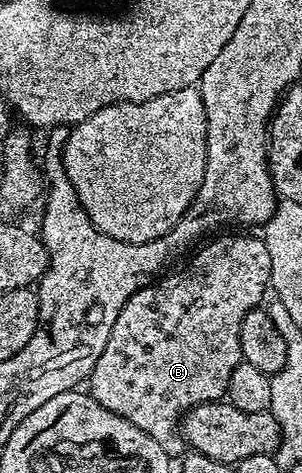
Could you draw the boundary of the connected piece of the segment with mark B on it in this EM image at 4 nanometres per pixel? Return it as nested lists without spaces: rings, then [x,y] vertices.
[[[239,231],[236,237],[219,237],[216,241],[209,242],[184,269],[179,269],[176,273],[171,274],[168,272],[152,281],[150,285],[146,285],[144,289],[137,290],[127,300],[125,307],[121,307],[121,315],[117,315],[117,323],[113,323],[113,331],[109,331],[109,343],[105,343],[105,351],[101,351],[101,359],[97,359],[91,372],[89,392],[95,401],[101,403],[101,407],[105,407],[109,411],[121,415],[129,423],[133,423],[133,427],[145,431],[145,435],[149,435],[157,443],[161,443],[161,447],[168,455],[184,452],[185,442],[181,432],[181,422],[193,406],[204,405],[210,401],[221,401],[226,398],[229,375],[233,375],[233,367],[237,367],[239,362],[243,360],[241,355],[241,319],[245,319],[245,315],[249,315],[249,311],[260,308],[261,302],[264,300],[263,292],[268,292],[271,284],[269,247],[265,247],[262,236],[246,237],[243,233],[246,232]]]

